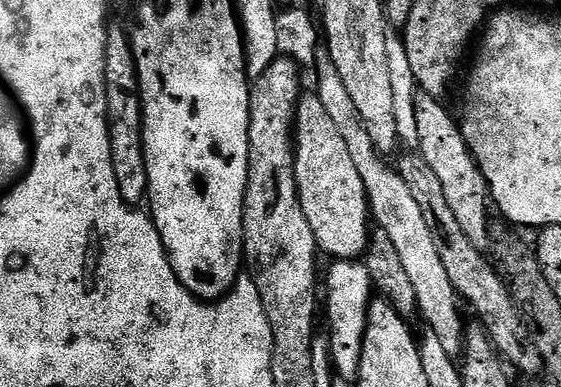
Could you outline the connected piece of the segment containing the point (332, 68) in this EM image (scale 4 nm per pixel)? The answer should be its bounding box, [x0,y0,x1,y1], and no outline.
[316,51,464,355]

